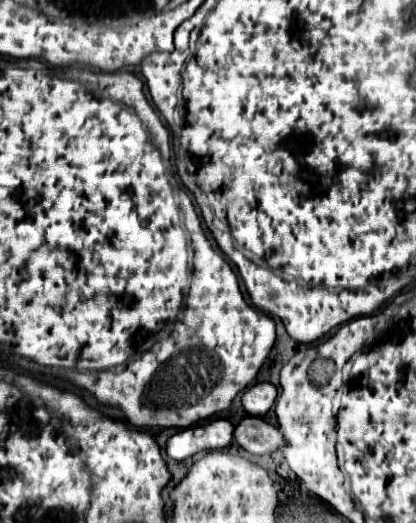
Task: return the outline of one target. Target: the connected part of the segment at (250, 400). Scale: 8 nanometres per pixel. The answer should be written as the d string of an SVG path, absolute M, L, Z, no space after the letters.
M255 383L253 387L249 387L243 397L241 397L241 403L243 403L243 409L249 413L249 415L265 415L273 401L277 397L277 389L271 385L271 383Z

